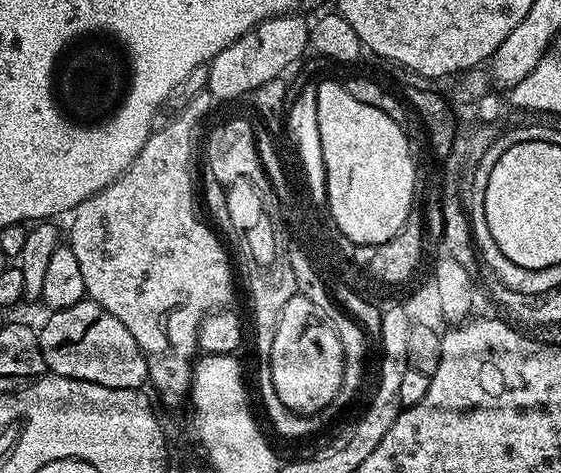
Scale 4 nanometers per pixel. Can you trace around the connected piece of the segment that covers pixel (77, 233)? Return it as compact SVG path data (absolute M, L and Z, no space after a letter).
M208 90L202 91L197 97L193 97L193 101L189 101L189 105L185 105L182 113L169 125L165 125L165 129L152 131L151 136L145 141L141 153L137 153L133 165L129 165L129 169L125 169L125 173L121 173L121 177L114 179L111 184L98 191L93 197L81 201L81 205L77 205L70 216L70 219L72 219L69 246L73 249L74 255L77 256L81 278L85 280L86 298L91 299L97 305L101 305L101 309L113 313L113 317L117 317L117 321L121 321L121 325L125 325L125 329L129 329L129 333L133 333L133 337L147 362L147 378L150 386L155 386L156 392L154 391L154 394L156 396L159 394L167 403L179 403L182 399L184 402L188 398L188 392L191 390L193 364L197 359L201 321L206 315L224 310L230 304L227 302L230 301L231 294L235 291L234 285L231 284L231 263L227 260L226 249L223 248L225 246L224 240L206 222L203 224L199 220L198 213L195 212L195 203L197 207L197 183L195 187L194 181L191 180L191 134L194 133L195 126L202 121L203 114L210 109L211 103L213 104L213 96Z

